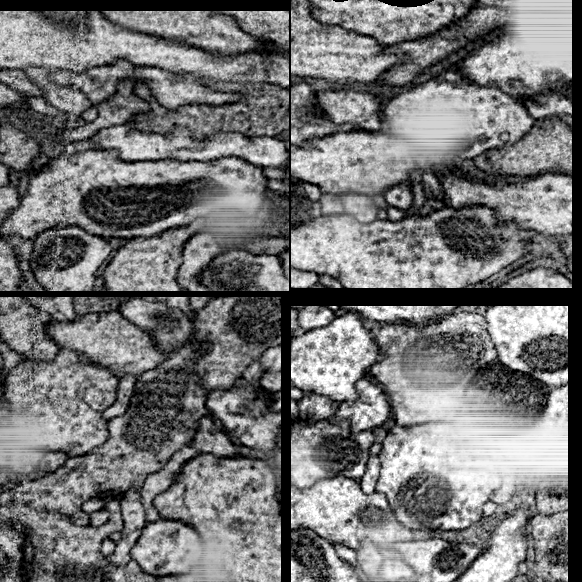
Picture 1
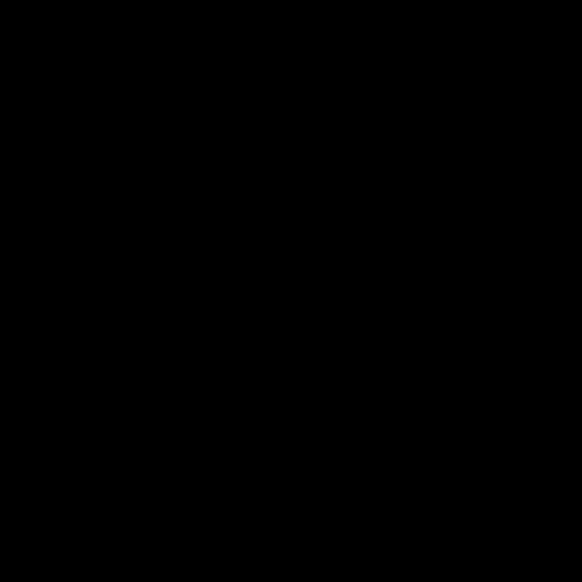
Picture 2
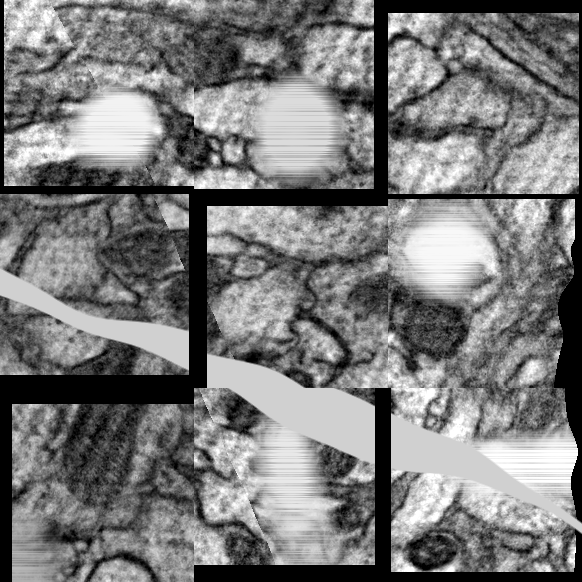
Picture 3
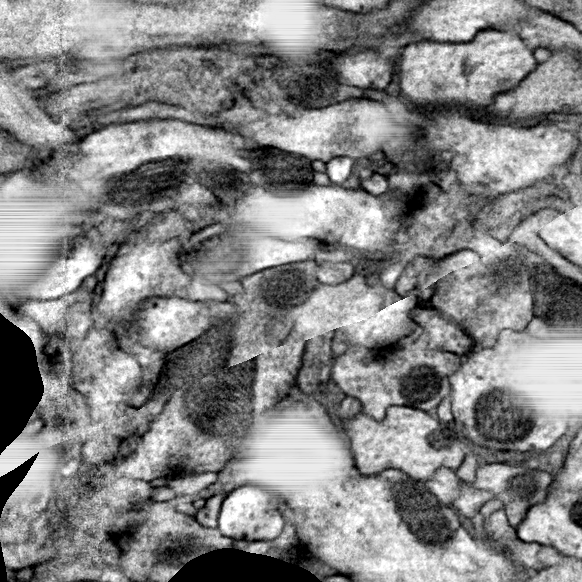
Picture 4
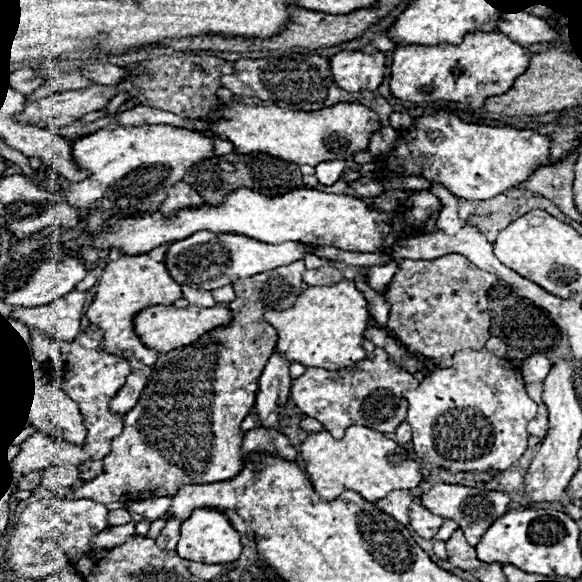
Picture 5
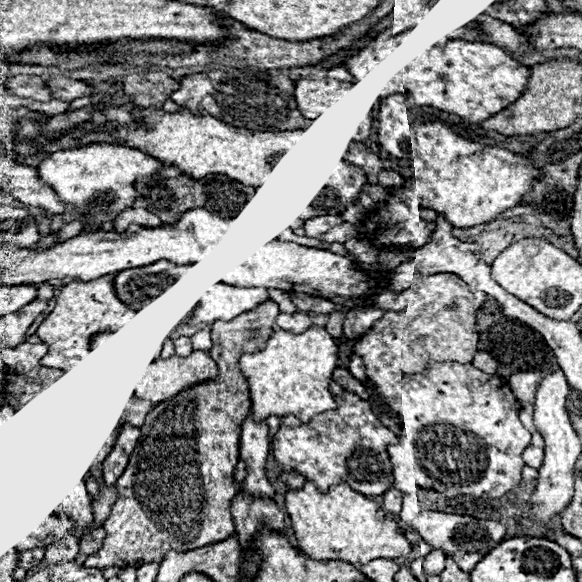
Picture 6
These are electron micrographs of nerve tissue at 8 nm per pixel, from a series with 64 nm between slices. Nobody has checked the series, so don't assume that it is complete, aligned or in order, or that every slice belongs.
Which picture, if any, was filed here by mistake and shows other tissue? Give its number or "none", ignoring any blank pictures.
none

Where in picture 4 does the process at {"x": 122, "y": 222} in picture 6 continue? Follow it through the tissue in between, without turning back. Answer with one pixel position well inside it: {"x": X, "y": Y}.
{"x": 194, "y": 198}

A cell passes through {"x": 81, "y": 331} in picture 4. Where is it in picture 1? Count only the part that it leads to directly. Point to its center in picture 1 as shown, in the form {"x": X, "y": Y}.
{"x": 23, "y": 327}

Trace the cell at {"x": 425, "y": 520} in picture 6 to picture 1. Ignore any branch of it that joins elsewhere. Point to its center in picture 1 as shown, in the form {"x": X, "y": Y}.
{"x": 439, "y": 564}

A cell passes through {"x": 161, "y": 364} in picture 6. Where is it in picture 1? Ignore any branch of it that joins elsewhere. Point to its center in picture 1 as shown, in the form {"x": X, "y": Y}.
{"x": 106, "y": 340}

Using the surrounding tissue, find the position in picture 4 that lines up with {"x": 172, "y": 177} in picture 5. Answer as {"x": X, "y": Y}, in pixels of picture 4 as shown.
{"x": 183, "y": 172}

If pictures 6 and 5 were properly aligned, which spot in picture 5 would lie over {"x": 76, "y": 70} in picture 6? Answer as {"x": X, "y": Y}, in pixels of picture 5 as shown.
{"x": 125, "y": 57}

